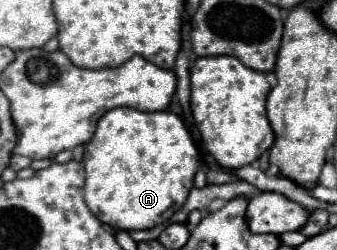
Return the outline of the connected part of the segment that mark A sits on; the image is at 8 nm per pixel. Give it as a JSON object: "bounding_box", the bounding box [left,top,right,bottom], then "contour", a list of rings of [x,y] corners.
{"bounding_box":[84,107,198,229],"contour":[[[130,107],[110,109],[98,121],[96,133],[86,145],[84,151],[84,169],[86,169],[86,185],[84,199],[90,211],[112,229],[150,229],[168,221],[180,205],[184,205],[190,189],[194,187],[194,173],[198,169],[198,147],[194,145],[184,121],[174,111],[156,111],[142,113]]]}

